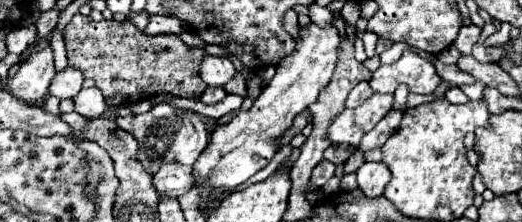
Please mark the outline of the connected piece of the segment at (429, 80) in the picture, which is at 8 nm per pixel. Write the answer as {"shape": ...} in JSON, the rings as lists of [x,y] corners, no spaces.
{"shape":[[[404,51],[392,65],[380,65],[370,79],[370,87],[378,93],[394,93],[400,83],[406,83],[410,93],[432,93],[440,77],[434,65],[414,51]]]}

